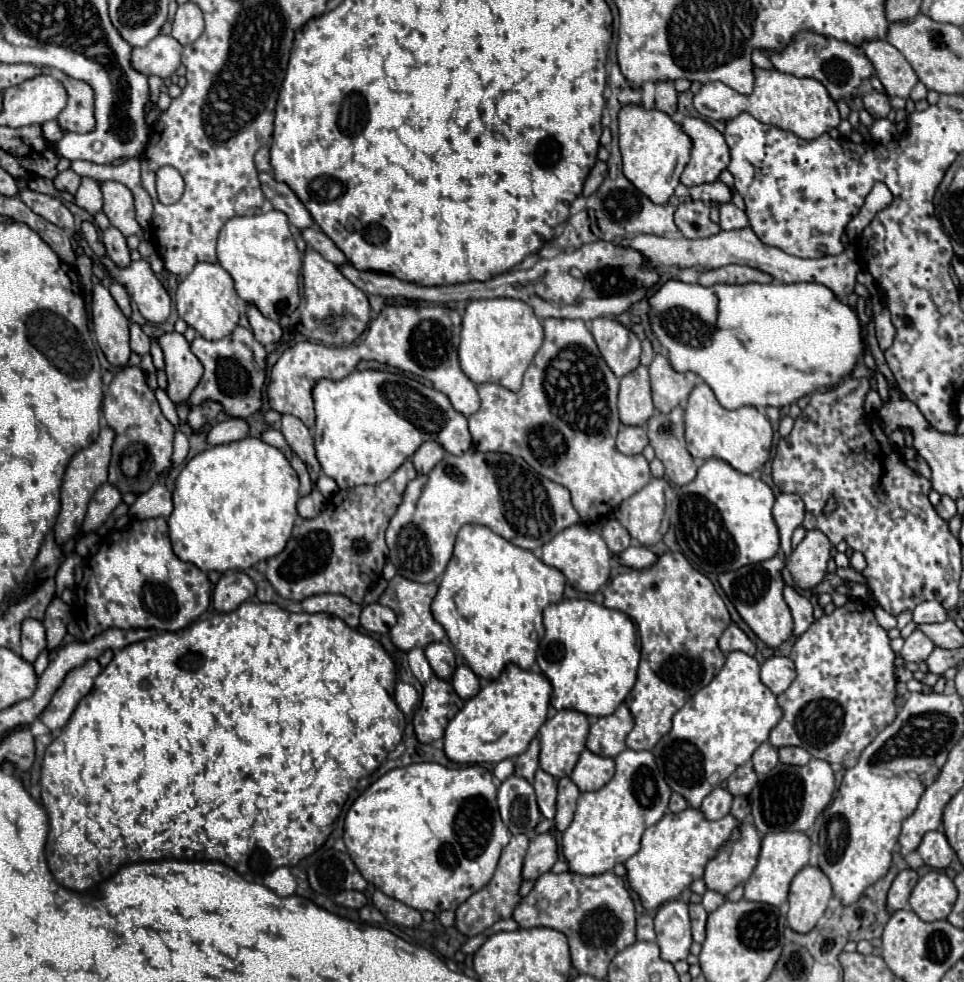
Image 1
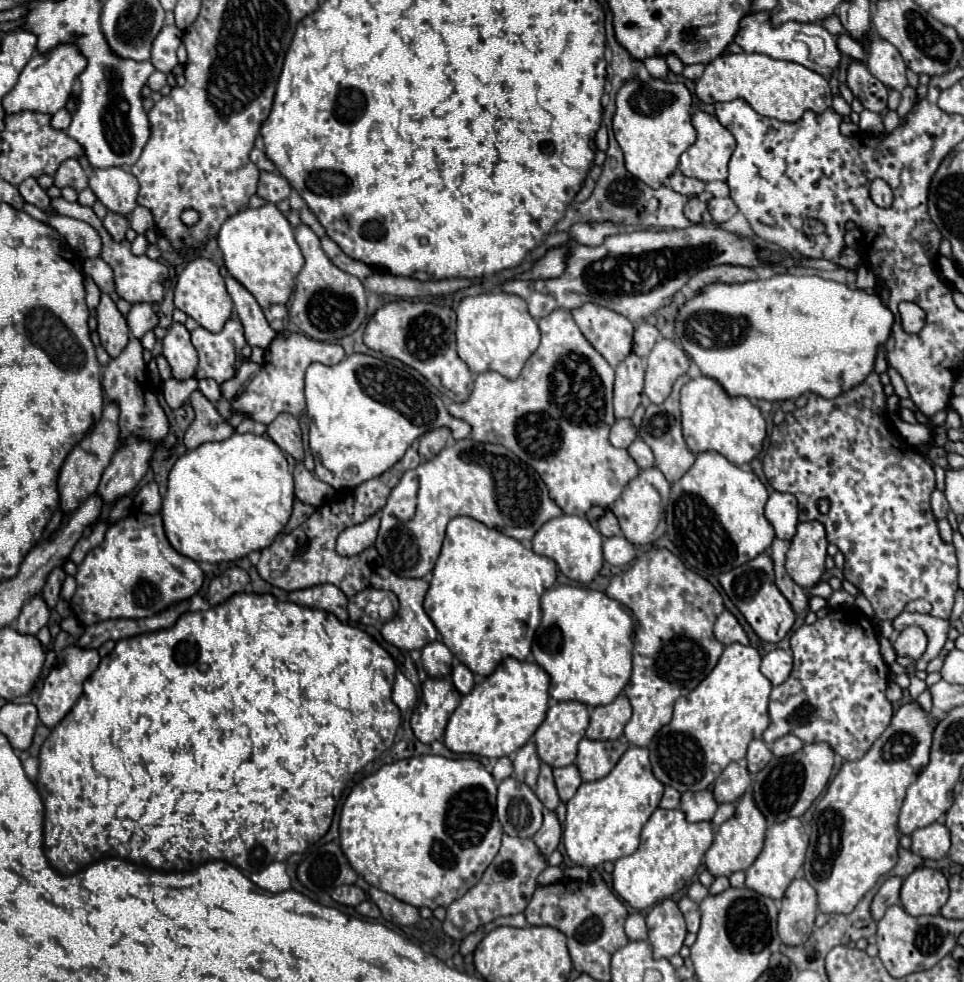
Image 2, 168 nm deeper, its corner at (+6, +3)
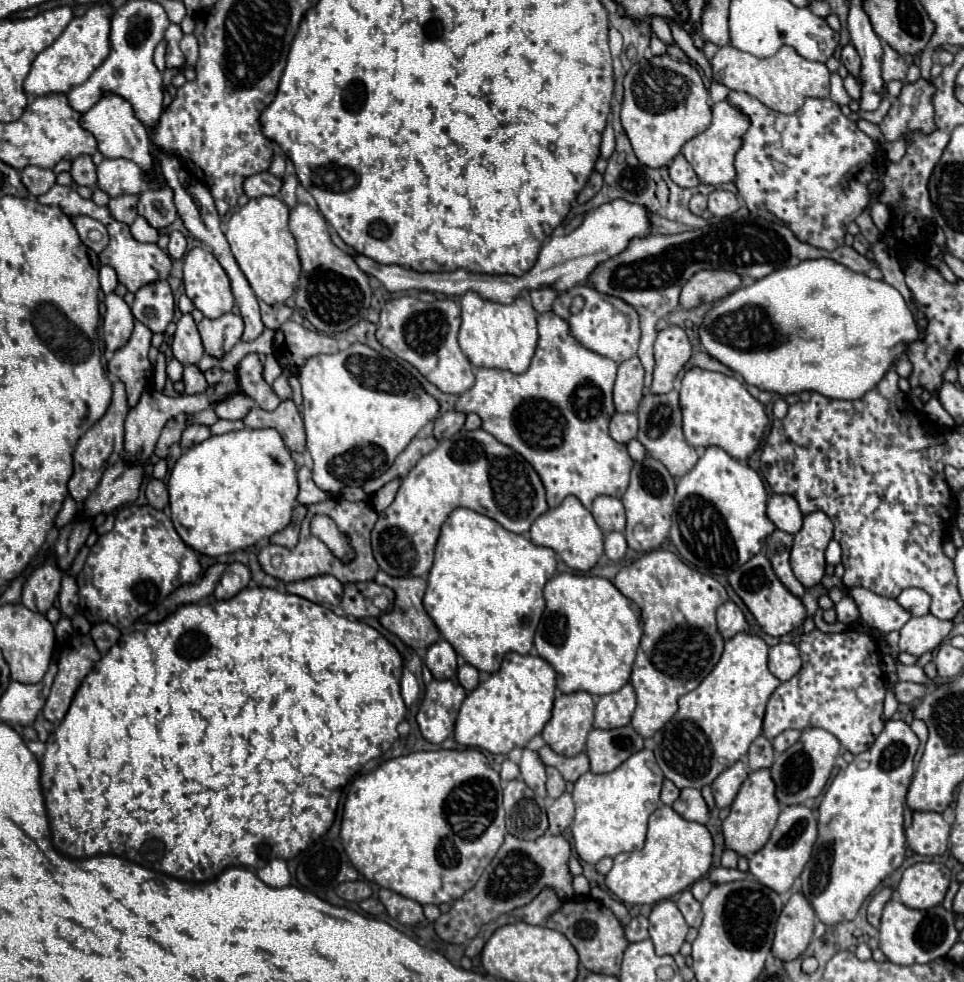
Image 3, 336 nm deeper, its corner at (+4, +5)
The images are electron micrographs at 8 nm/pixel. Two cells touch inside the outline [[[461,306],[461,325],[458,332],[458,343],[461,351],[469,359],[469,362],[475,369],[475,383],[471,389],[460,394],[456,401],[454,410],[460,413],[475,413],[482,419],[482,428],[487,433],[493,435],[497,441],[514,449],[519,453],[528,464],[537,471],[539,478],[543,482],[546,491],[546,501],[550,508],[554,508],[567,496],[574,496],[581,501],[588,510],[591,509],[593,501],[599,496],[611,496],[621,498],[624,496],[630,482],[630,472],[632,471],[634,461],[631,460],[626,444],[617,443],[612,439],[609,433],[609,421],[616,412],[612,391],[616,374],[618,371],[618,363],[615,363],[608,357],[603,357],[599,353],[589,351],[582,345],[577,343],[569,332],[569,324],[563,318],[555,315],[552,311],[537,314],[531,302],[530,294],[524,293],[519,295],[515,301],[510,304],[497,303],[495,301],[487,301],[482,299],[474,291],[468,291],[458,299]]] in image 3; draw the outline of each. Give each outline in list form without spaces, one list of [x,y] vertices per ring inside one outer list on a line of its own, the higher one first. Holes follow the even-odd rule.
[[[468,291],[458,299],[461,306],[461,325],[458,343],[474,369],[497,368],[524,373],[535,354],[538,342],[538,323],[530,294],[519,295],[510,304],[482,299],[474,291]]]
[[[552,311],[538,314],[537,323],[537,348],[535,348],[535,354],[533,354],[533,358],[531,358],[529,368],[521,374],[515,374],[512,371],[497,368],[475,369],[475,383],[473,387],[458,396],[454,410],[460,413],[475,413],[479,415],[482,419],[482,428],[484,431],[487,431],[487,433],[493,435],[497,441],[503,443],[503,445],[507,445],[507,447],[511,447],[516,453],[519,453],[519,455],[525,458],[525,461],[539,474],[539,478],[541,478],[546,491],[546,501],[550,508],[560,505],[567,496],[574,496],[581,501],[581,504],[590,510],[596,497],[611,496],[621,498],[624,496],[625,490],[627,490],[629,486],[630,472],[634,465],[634,461],[631,460],[626,444],[617,443],[617,441],[612,439],[609,433],[609,421],[616,412],[612,391],[618,371],[618,363],[615,363],[615,361],[608,357],[599,355],[599,353],[589,351],[589,349],[585,349],[585,347],[577,343],[569,332],[569,324],[567,324],[567,321],[564,321],[563,318],[555,315]]]

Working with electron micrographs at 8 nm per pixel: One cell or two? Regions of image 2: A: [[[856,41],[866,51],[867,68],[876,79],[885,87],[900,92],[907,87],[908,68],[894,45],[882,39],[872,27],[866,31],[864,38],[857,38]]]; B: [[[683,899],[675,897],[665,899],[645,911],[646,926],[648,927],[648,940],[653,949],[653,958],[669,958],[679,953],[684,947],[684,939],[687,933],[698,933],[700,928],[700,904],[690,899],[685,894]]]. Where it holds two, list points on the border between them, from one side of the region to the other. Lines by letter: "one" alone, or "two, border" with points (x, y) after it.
A: one
B: two, border (677, 899), (677, 906), (685, 921), (685, 928), (688, 931)

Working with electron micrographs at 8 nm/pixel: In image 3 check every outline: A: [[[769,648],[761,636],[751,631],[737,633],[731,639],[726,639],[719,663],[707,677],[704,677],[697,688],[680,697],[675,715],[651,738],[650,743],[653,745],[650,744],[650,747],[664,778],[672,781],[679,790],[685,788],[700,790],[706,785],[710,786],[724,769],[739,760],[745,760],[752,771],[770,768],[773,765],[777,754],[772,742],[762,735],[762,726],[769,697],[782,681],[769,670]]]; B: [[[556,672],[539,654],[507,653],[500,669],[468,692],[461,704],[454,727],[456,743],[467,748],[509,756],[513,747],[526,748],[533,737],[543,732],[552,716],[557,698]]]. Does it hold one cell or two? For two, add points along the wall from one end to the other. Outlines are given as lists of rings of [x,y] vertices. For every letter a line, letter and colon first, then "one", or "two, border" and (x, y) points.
A: two, border (761, 734), (748, 746), (745, 759)
B: one

